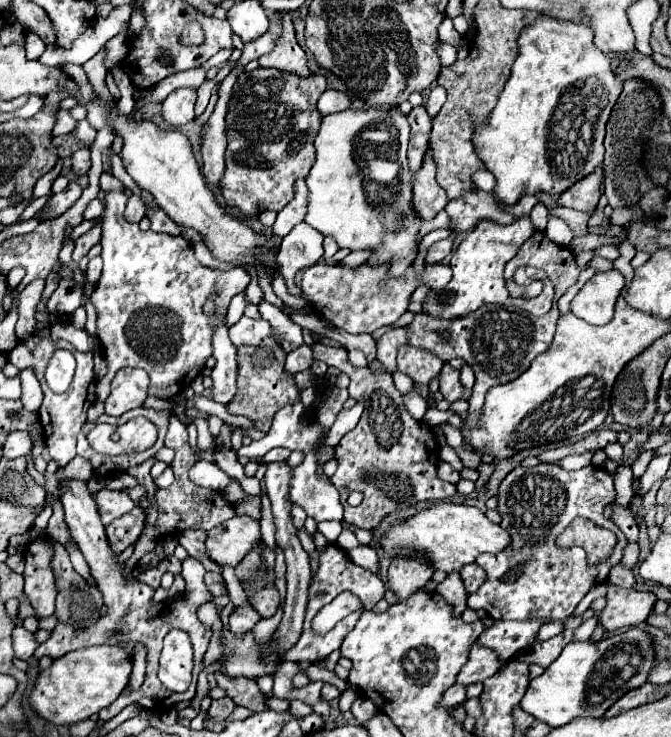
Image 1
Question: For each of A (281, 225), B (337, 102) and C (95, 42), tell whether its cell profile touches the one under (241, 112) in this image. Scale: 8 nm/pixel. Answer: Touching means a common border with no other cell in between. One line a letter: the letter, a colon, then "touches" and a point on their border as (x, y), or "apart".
A: touches (294, 192)
B: touches (318, 100)
C: apart

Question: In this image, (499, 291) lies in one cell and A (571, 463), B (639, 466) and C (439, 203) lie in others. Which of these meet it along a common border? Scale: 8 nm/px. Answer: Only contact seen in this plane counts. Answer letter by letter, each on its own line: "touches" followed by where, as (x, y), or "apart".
A: apart
B: apart
C: apart

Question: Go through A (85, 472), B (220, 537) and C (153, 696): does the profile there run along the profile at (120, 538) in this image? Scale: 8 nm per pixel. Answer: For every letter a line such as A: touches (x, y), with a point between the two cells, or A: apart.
A: apart
B: apart
C: touches (108, 542)

